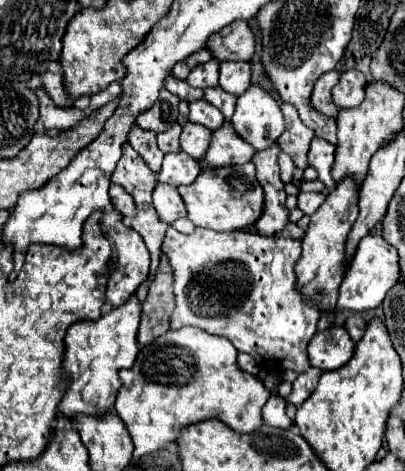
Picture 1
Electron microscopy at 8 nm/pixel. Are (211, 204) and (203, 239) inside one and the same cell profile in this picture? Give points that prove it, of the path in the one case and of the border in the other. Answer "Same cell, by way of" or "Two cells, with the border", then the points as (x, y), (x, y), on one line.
Two cells, with the border (196, 227), (207, 228), (210, 230), (215, 230), (216, 232), (241, 231)

